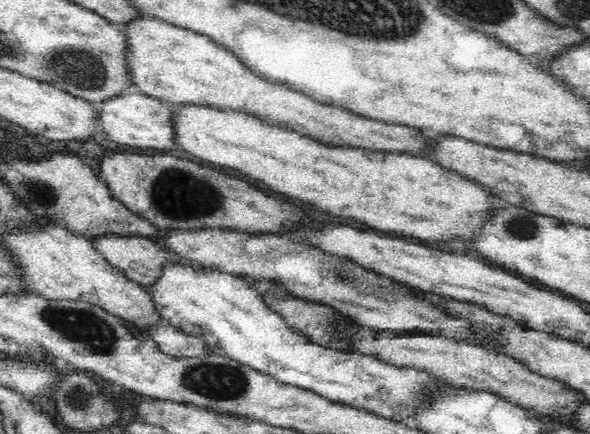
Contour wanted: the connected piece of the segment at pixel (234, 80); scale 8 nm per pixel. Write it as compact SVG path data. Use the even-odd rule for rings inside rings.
M146 16L129 26L120 27L132 45L129 60L137 92L162 99L173 106L205 106L207 109L247 114L270 127L292 131L322 145L374 153L428 158L438 138L442 138L417 127L375 121L276 85L251 71L232 51L210 37L161 19Z

